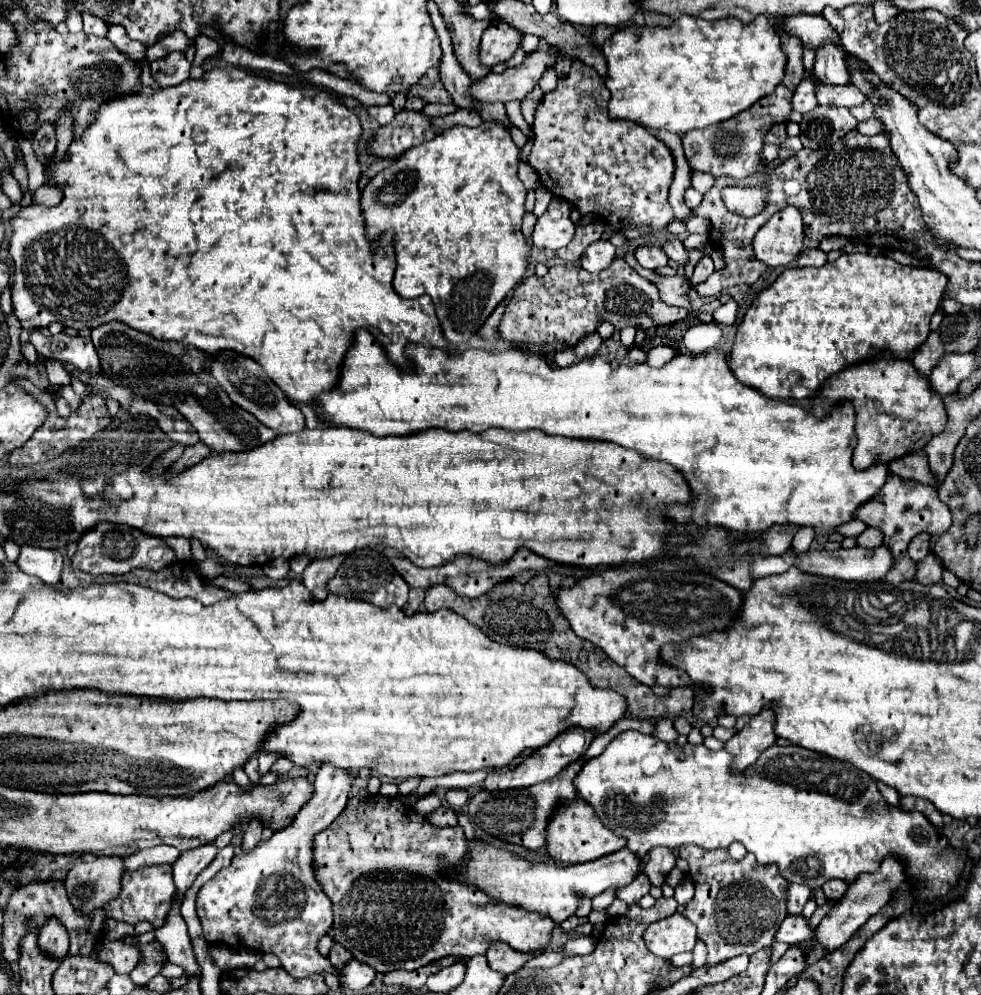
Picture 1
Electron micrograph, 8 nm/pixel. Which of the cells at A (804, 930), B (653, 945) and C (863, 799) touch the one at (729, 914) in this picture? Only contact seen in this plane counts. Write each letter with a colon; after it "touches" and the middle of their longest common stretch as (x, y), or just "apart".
A: touches (779, 927)
B: touches (692, 922)
C: touches (769, 864)

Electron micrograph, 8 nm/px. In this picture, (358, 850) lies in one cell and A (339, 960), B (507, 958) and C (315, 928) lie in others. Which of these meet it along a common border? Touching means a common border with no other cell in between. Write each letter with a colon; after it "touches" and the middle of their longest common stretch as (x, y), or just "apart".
A: touches (345, 947)
B: touches (511, 947)
C: touches (312, 867)

